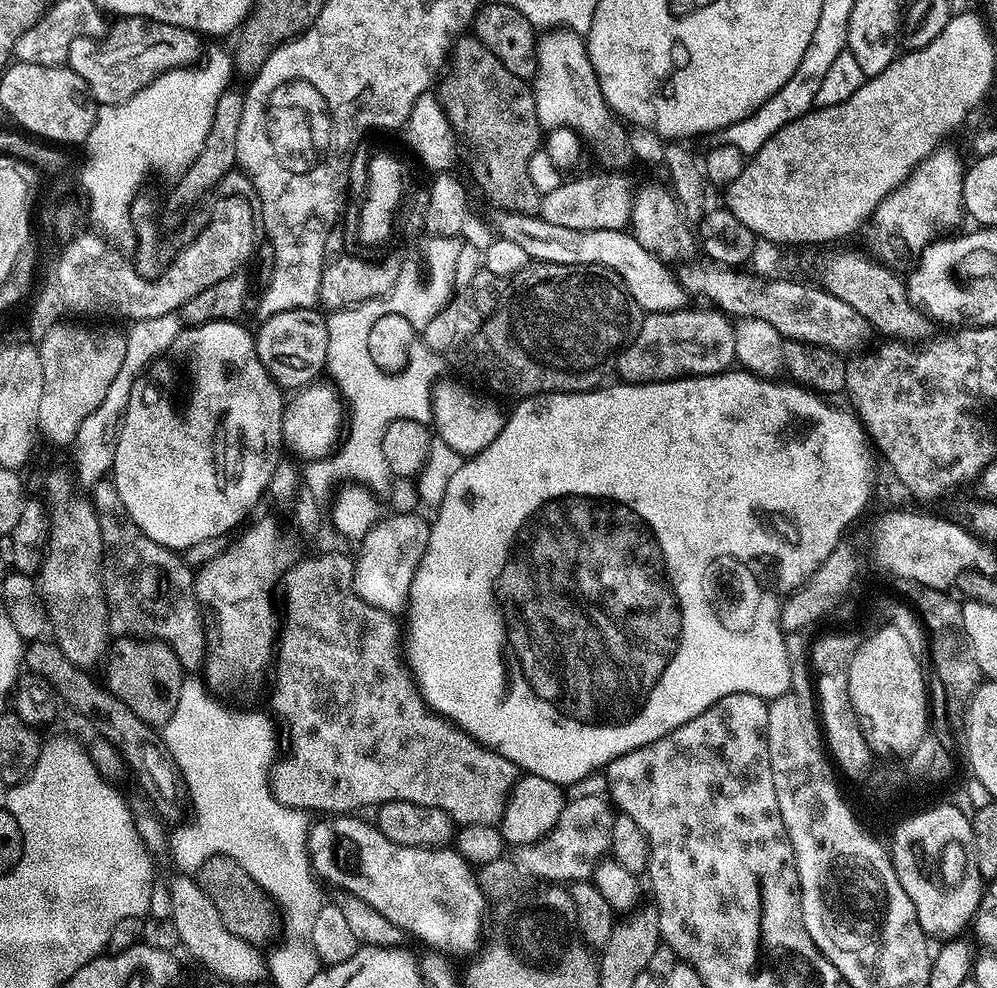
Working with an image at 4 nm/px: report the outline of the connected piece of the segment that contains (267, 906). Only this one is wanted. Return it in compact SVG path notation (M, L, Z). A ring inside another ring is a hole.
M228 856L206 859L198 873L198 883L218 908L226 930L238 938L250 944L265 946L264 944L268 943L271 945L281 935L282 917L275 900L266 890L262 890L262 886L258 886L258 882L254 882L254 878L249 876L238 862L232 861Z

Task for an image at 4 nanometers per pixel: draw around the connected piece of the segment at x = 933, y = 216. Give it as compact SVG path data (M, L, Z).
M936 150L911 173L903 184L895 189L876 207L871 217L872 248L881 261L888 262L892 256L892 248L900 252L905 248L908 252L920 254L928 247L937 235L936 228L956 228L960 219L965 219L962 186L966 171L965 161L960 161L952 152Z

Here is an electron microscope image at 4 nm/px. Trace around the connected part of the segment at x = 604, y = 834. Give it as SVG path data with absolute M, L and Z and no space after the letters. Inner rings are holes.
M573 795L565 803L558 822L541 840L521 844L515 849L514 859L519 871L530 872L544 882L588 882L596 875L596 868L612 850L612 835L617 813L603 795Z

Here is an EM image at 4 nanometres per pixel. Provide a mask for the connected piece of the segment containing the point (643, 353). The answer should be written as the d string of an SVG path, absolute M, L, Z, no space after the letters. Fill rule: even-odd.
M685 306L677 312L650 312L643 317L645 320L635 329L634 339L620 349L614 361L621 381L661 384L663 380L685 376L717 376L737 363L733 321L720 310L698 312L692 307Z

